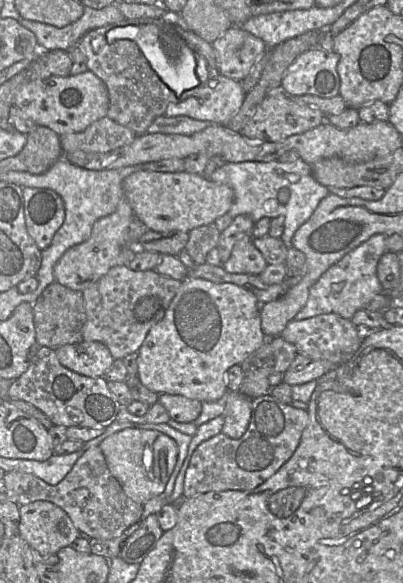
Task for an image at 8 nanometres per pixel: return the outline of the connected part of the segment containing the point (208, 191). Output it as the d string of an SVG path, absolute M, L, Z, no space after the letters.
M139 170L125 178L122 187L124 198L129 202L135 217L141 220L148 230L159 233L170 231L189 233L197 227L214 223L217 218L228 213L234 201L234 191L229 185L216 183L203 175L185 171L166 173Z

